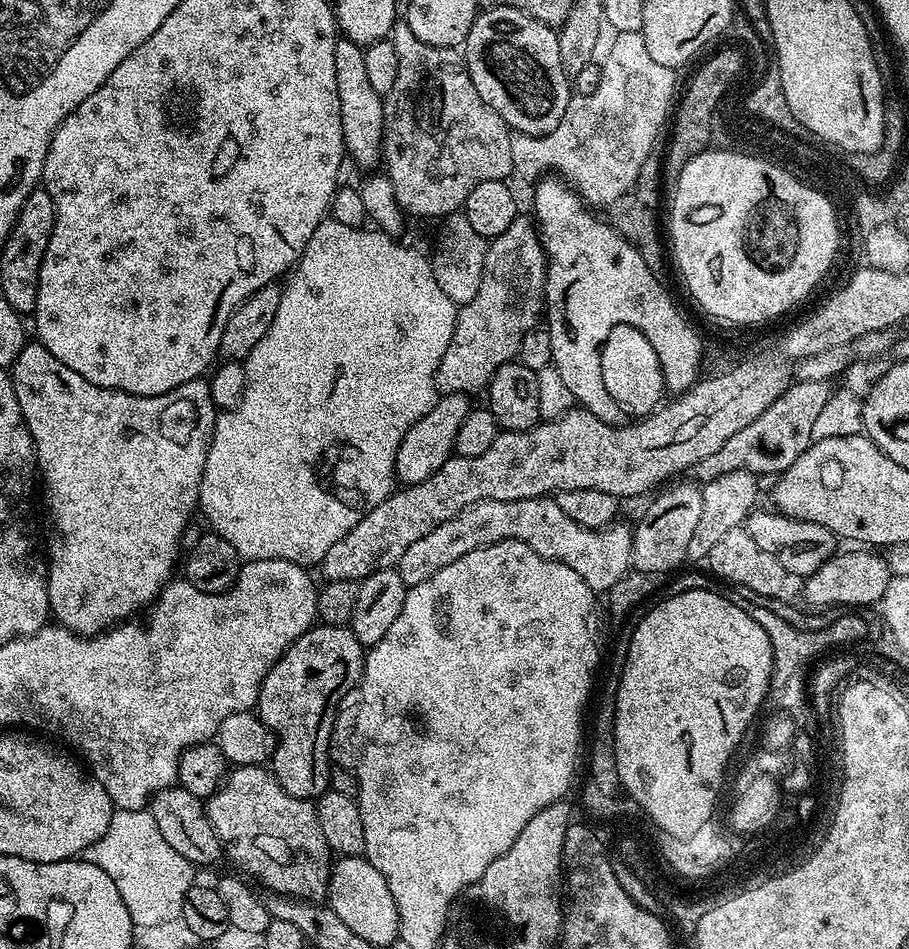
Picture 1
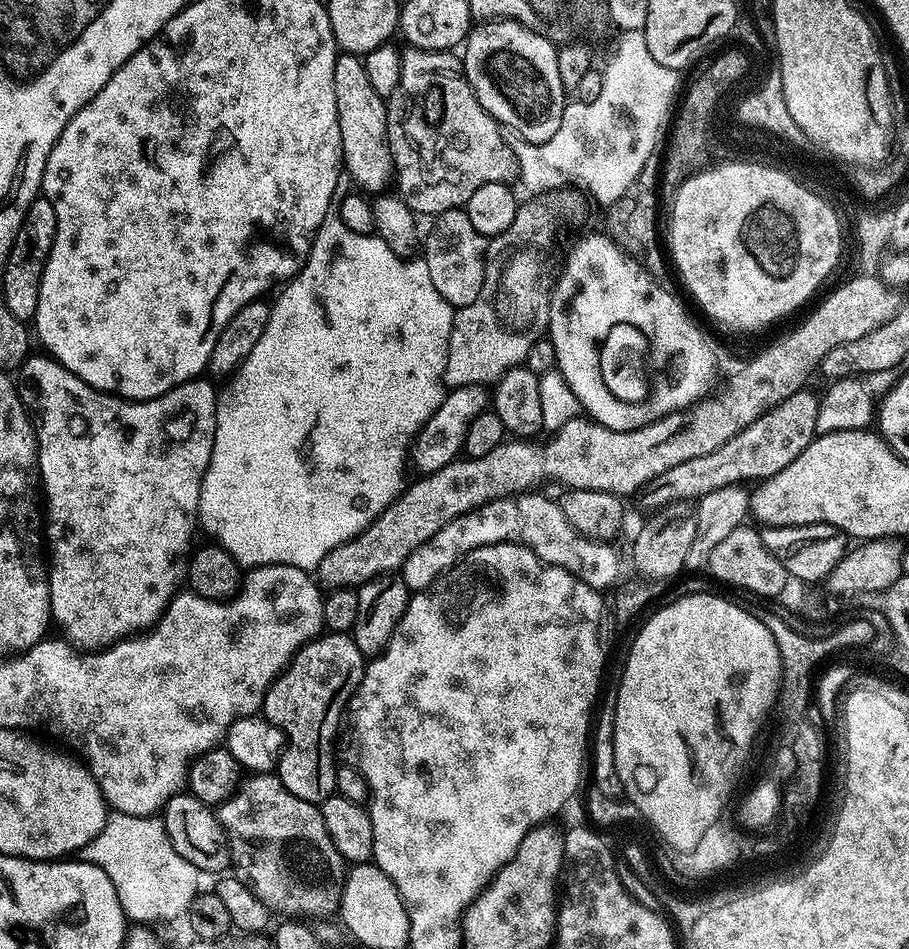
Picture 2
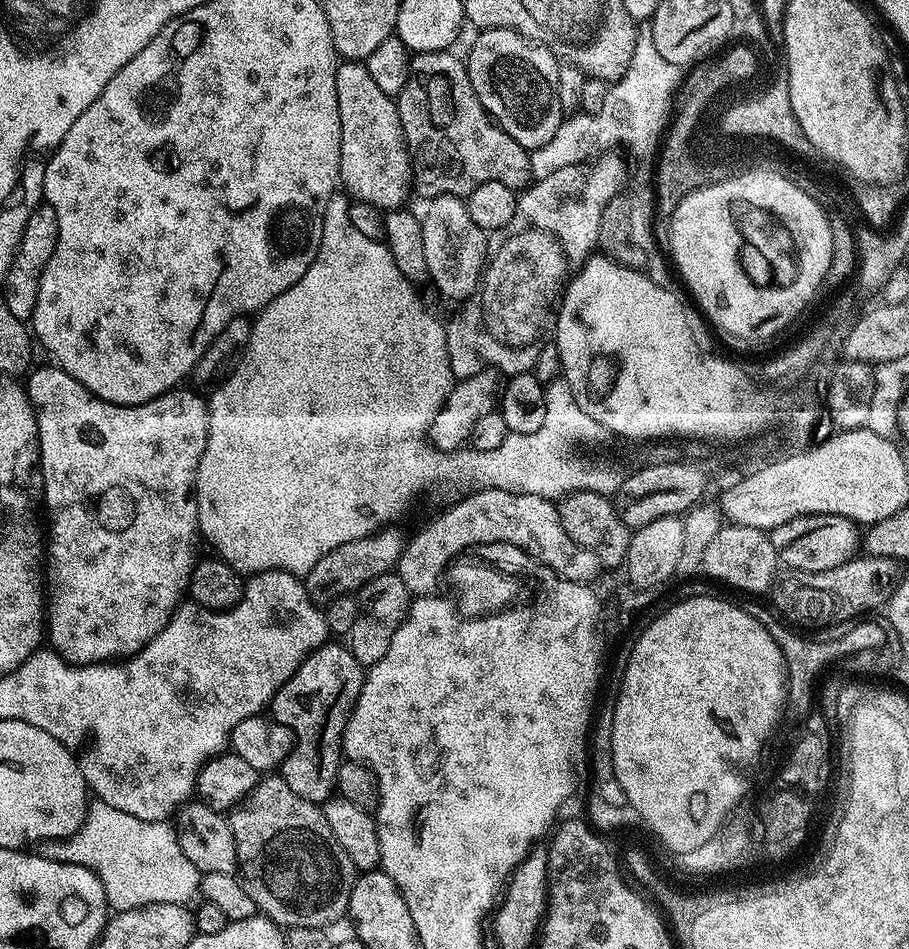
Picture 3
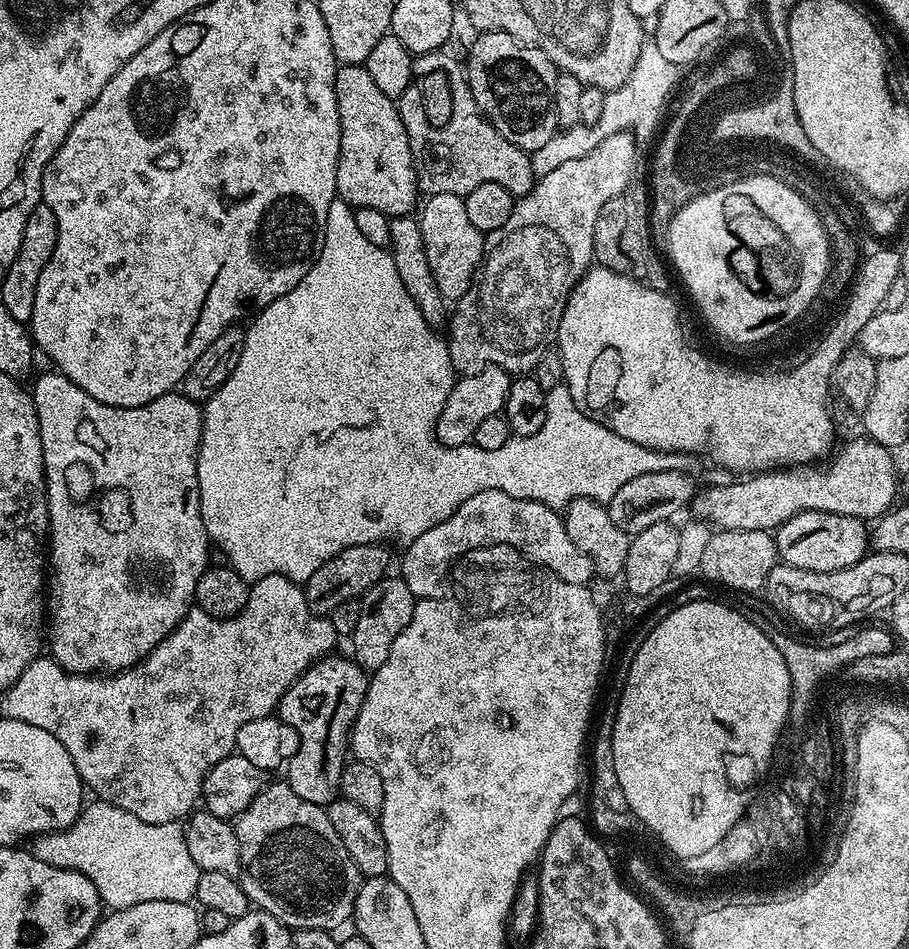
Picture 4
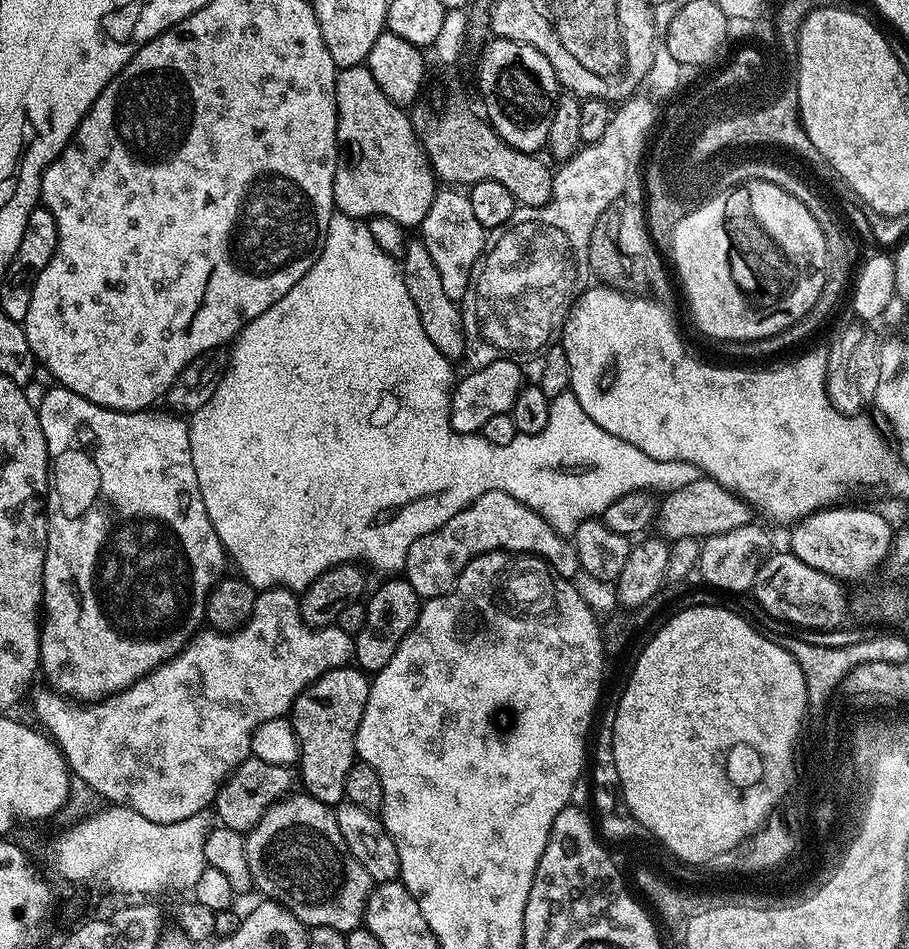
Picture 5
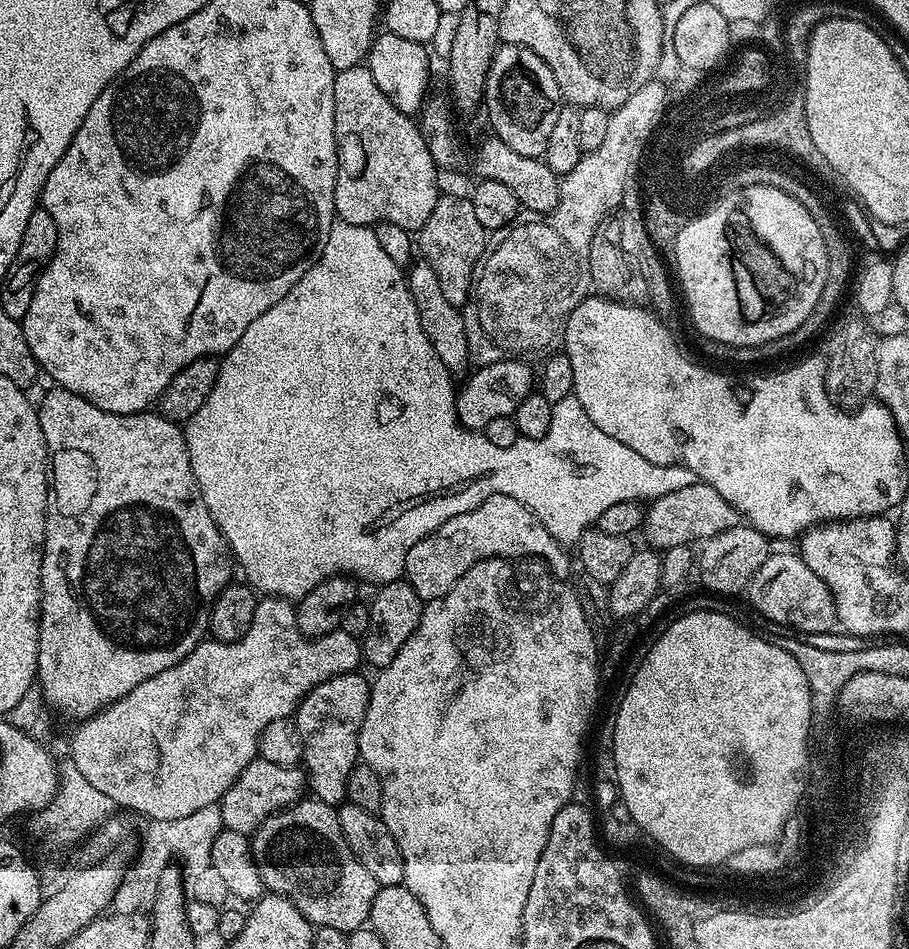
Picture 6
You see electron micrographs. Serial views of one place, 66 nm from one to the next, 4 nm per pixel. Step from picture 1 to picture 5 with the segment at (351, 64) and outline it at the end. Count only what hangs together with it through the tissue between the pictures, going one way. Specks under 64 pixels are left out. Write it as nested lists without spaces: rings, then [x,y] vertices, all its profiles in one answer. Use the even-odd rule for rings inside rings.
[[[364,65],[341,68],[336,74],[336,147],[334,205],[357,218],[394,218],[405,229],[415,229],[434,202],[438,181],[412,129],[411,115],[390,102]]]

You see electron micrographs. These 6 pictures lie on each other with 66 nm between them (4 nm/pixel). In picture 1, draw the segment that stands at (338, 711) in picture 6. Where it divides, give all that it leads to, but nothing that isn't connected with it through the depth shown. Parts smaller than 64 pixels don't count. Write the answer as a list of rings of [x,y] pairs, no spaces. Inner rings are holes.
[[[320,624],[299,636],[282,654],[282,658],[274,662],[270,674],[266,674],[262,682],[258,715],[260,721],[272,729],[277,739],[276,749],[273,750],[270,761],[270,771],[287,792],[294,794],[294,798],[315,801],[316,797],[329,791],[328,743],[332,737],[332,727],[345,694],[360,683],[365,655],[365,645],[360,644],[358,638],[354,638],[351,627]]]

